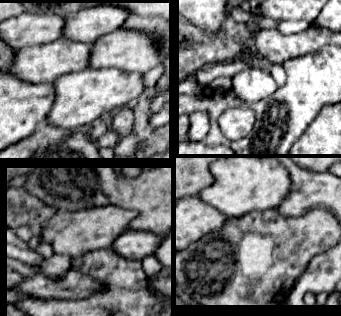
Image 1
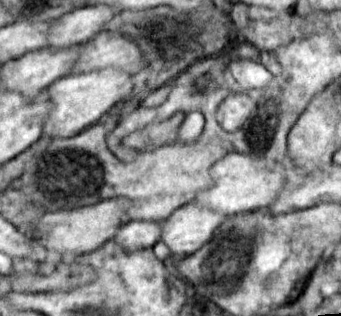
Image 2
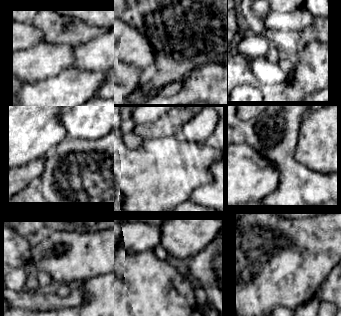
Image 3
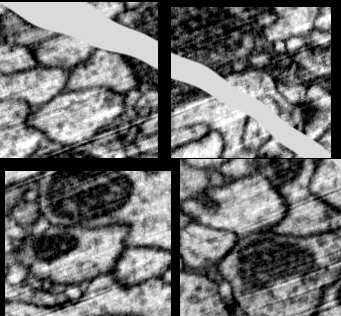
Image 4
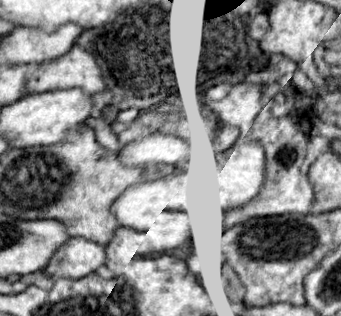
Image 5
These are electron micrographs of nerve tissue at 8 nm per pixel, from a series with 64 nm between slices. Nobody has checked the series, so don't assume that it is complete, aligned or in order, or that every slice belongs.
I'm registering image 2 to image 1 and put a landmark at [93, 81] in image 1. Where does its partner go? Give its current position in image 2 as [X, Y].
[95, 80]

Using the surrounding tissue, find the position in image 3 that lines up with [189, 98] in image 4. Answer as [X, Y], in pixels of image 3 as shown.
[191, 72]

